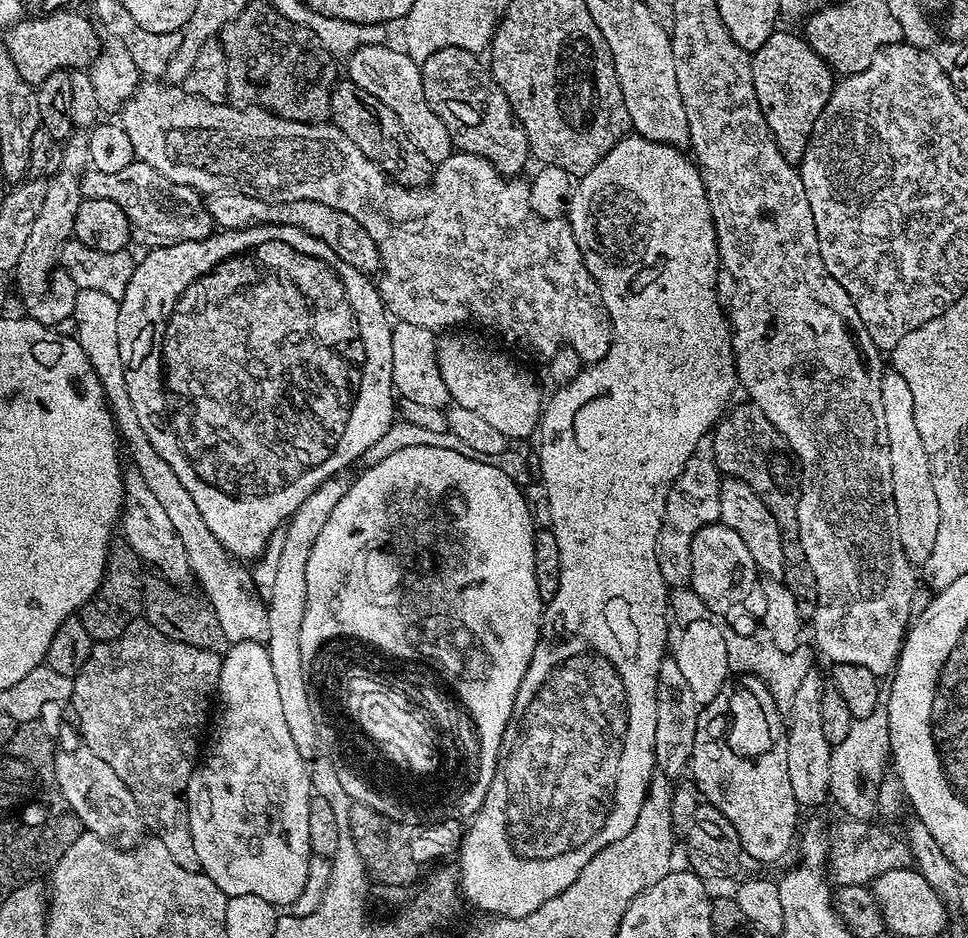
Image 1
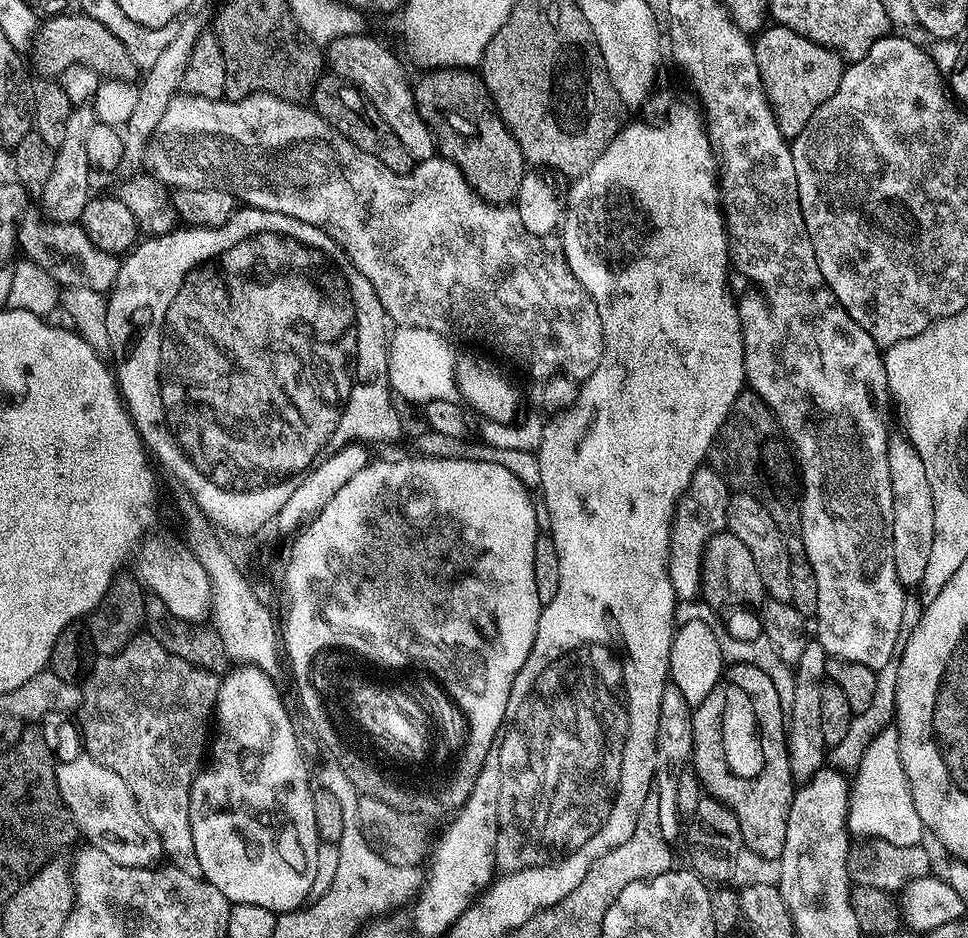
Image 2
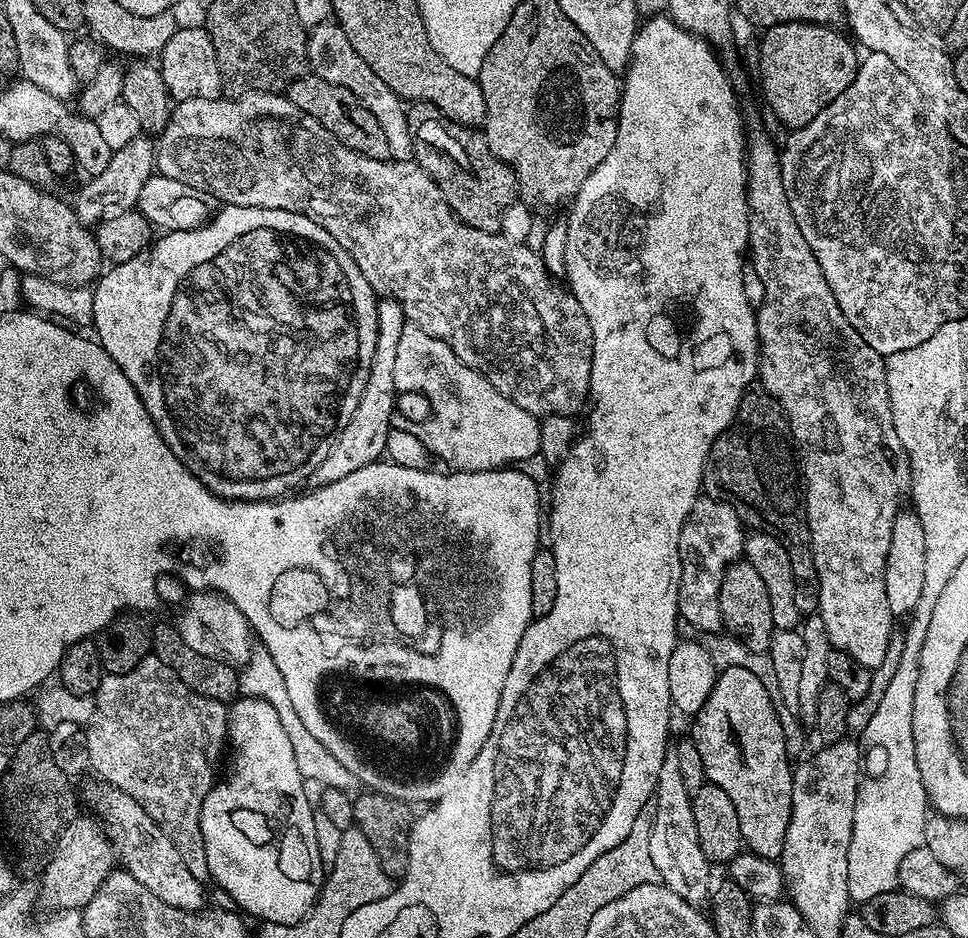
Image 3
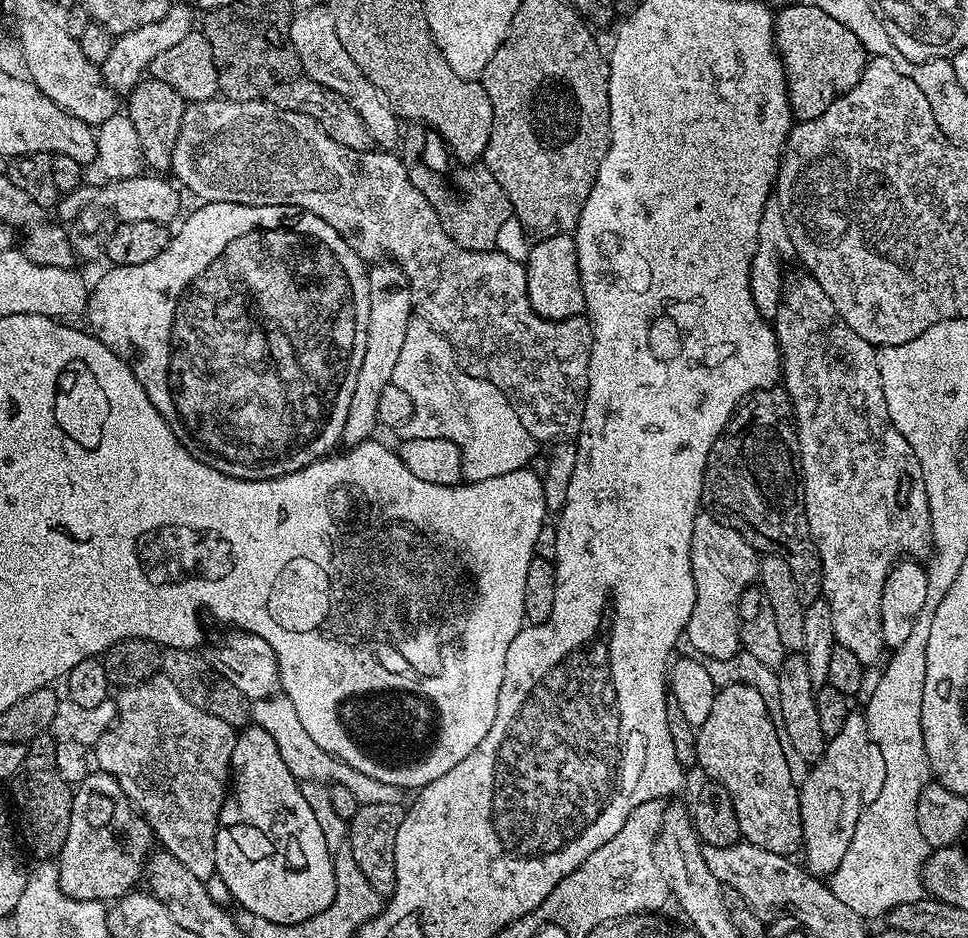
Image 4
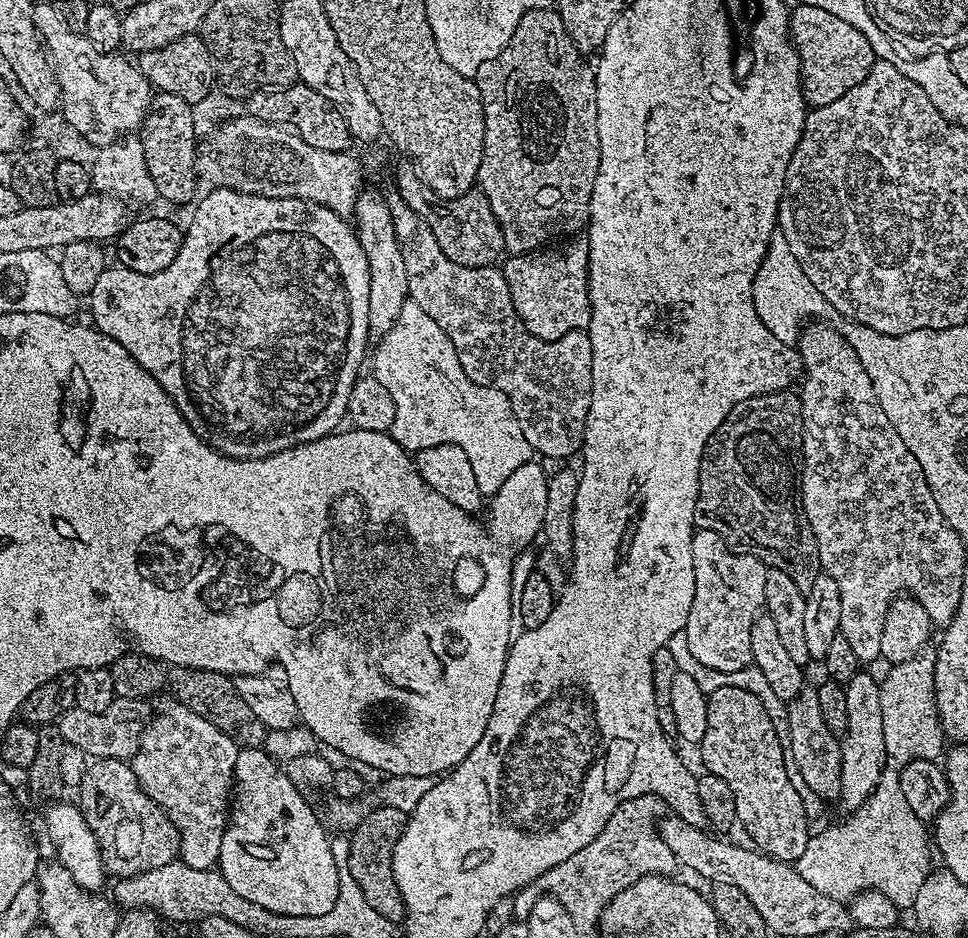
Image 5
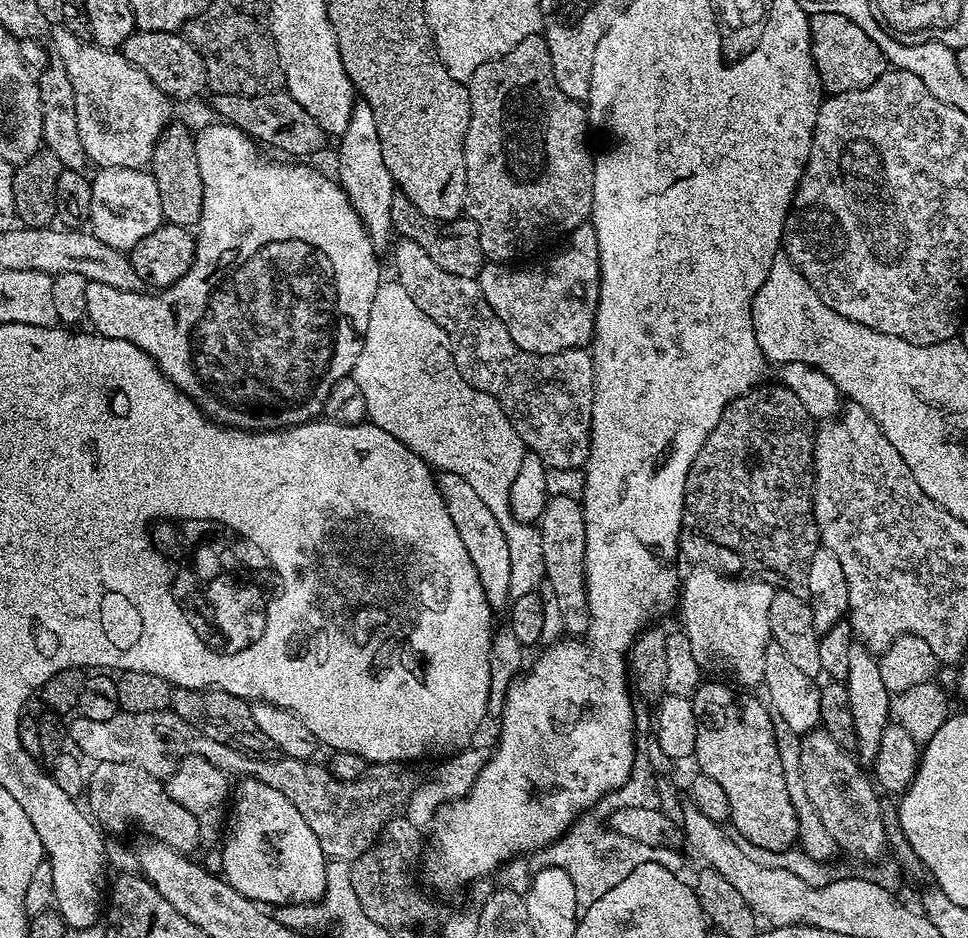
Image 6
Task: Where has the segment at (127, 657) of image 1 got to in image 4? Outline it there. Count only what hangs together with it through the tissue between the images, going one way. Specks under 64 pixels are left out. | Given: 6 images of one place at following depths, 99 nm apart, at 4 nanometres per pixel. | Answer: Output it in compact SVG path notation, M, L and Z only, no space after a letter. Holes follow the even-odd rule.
M157 674L129 688L119 689L116 722L94 745L94 760L99 771L110 774L132 800L132 805L152 828L159 847L169 852L196 878L208 882L216 876L216 831L224 797L230 788L230 769L237 729L206 710L198 710L194 702L182 698L182 690L170 678Z

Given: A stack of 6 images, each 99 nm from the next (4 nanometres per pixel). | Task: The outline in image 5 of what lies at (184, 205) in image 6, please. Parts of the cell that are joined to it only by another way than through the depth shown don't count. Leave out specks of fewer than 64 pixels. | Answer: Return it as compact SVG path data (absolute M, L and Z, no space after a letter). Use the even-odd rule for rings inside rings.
M156 92L148 104L144 122L138 129L142 150L146 154L146 170L150 170L150 178L154 178L156 194L161 201L164 199L172 204L184 204L192 195L197 195L198 135L196 136L196 116L192 112L195 112L193 105L178 98L178 94Z

